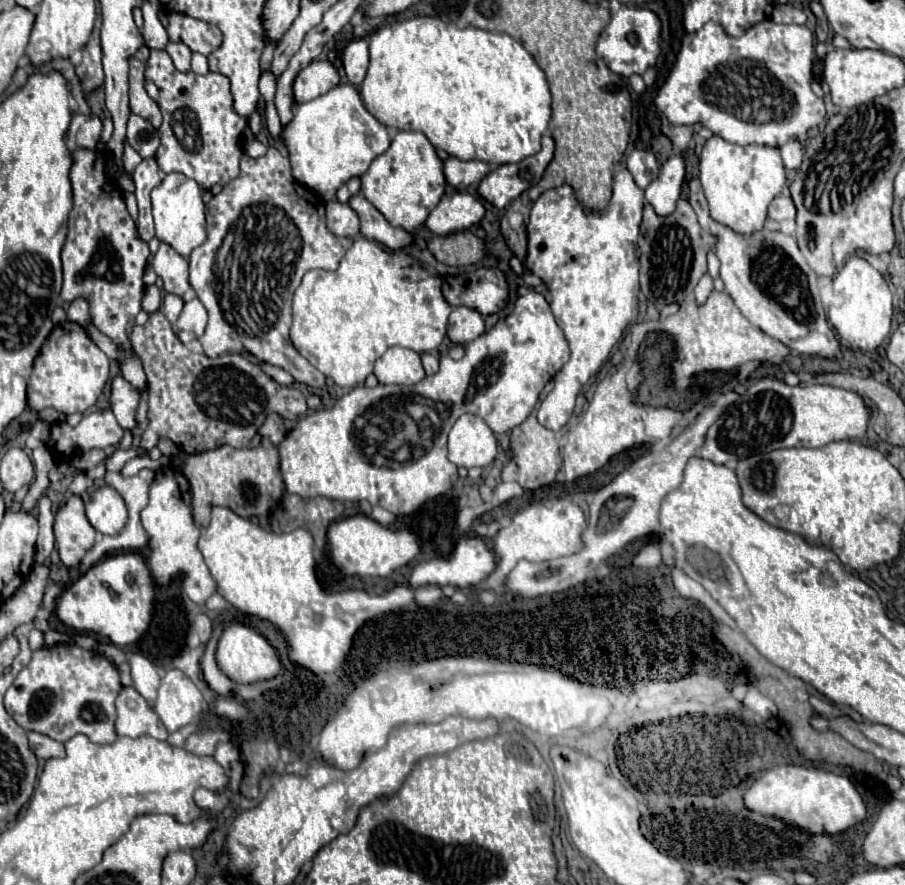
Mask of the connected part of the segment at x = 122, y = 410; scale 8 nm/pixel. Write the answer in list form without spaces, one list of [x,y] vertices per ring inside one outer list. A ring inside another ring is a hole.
[[[122,375],[112,377],[112,395],[110,395],[110,405],[116,415],[116,421],[122,429],[132,431],[136,429],[136,409],[140,403],[140,393],[138,387],[134,387],[130,381],[126,381]]]

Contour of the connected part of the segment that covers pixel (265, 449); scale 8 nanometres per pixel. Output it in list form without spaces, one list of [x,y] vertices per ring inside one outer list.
[[[222,445],[204,453],[188,455],[182,473],[190,481],[192,515],[198,527],[206,527],[210,523],[212,505],[230,507],[242,517],[260,517],[272,513],[284,493],[280,457],[274,445],[258,445],[252,449],[234,449],[230,445]]]

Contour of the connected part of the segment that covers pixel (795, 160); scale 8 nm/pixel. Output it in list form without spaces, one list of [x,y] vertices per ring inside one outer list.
[[[790,141],[786,145],[780,147],[780,153],[782,153],[782,159],[784,159],[784,167],[786,169],[798,169],[800,163],[802,163],[802,145],[798,141]]]

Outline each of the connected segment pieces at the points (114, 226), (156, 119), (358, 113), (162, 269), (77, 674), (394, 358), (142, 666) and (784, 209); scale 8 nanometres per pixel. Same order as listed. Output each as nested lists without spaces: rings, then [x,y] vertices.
[[[76,149],[74,151],[74,165],[70,171],[70,181],[72,181],[72,193],[74,193],[74,207],[70,211],[68,219],[68,239],[62,249],[62,267],[64,267],[64,285],[62,285],[62,301],[72,303],[74,299],[82,297],[90,303],[90,321],[108,335],[120,349],[132,351],[130,343],[130,331],[134,327],[136,315],[142,311],[142,297],[144,297],[144,265],[150,255],[148,243],[138,239],[136,223],[128,215],[124,197],[118,189],[106,191],[106,183],[110,183],[106,175],[106,159],[94,149]]]
[[[146,47],[138,49],[138,53],[130,59],[130,109],[132,113],[148,119],[156,129],[162,125],[162,111],[150,95],[146,95],[146,79],[144,69],[146,61],[150,57],[150,51]]]
[[[352,83],[338,85],[326,95],[294,107],[294,119],[284,127],[292,175],[316,195],[330,201],[350,179],[368,171],[370,163],[390,147],[388,129],[366,111],[360,91]]]
[[[160,243],[152,265],[156,275],[164,281],[164,289],[168,293],[184,297],[184,293],[190,291],[188,261],[182,255],[178,255],[168,243]]]
[[[76,645],[42,647],[34,651],[32,661],[14,679],[4,695],[4,707],[26,731],[44,733],[60,743],[76,733],[84,733],[92,743],[106,745],[118,739],[114,731],[114,701],[120,687],[116,665],[100,653]]]
[[[390,347],[376,361],[374,375],[380,383],[416,385],[418,381],[424,379],[424,367],[416,351],[404,347]]]
[[[140,653],[130,655],[130,667],[132,667],[132,683],[134,683],[134,687],[152,705],[154,699],[156,699],[158,685],[160,685],[160,675],[158,675],[156,667]]]
[[[778,195],[770,207],[768,207],[768,217],[774,221],[786,221],[786,219],[794,219],[796,217],[796,207],[794,201],[790,197]]]

